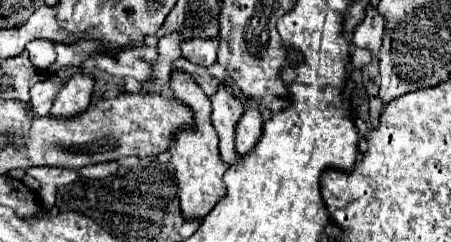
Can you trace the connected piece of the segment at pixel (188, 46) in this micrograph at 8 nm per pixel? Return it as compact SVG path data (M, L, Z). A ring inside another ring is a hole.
M188 40L180 44L182 48L182 58L190 60L192 64L200 64L200 66L210 66L216 62L216 52L218 52L218 40Z

